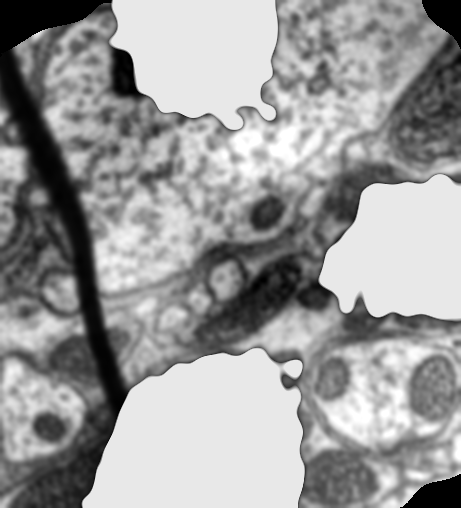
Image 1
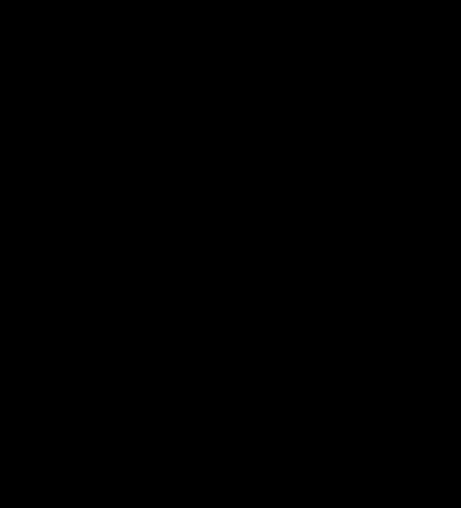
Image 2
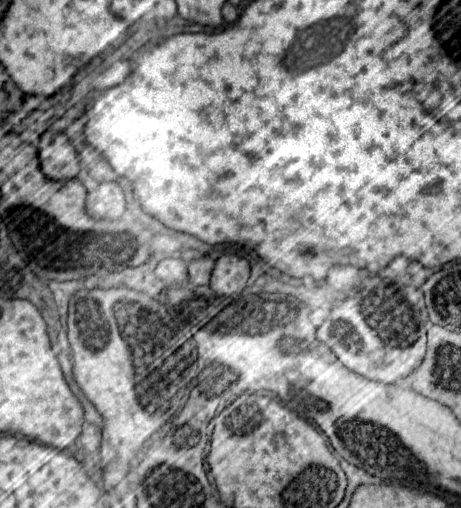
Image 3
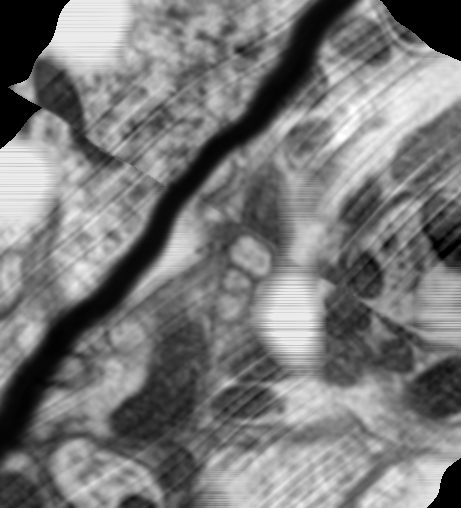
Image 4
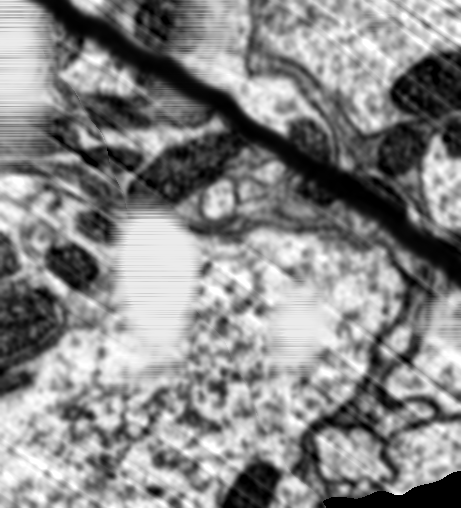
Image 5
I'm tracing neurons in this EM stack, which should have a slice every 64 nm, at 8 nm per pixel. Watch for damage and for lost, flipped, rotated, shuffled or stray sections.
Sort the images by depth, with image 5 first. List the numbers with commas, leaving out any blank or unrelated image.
5, 4, 3, 1

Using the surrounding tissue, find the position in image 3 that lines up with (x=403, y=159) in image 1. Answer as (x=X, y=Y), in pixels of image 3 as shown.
(x=429, y=301)

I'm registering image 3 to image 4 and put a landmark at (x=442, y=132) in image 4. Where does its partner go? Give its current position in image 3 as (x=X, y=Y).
(x=401, y=456)

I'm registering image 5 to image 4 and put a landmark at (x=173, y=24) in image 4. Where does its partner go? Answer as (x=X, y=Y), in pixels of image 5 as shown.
(x=115, y=467)

